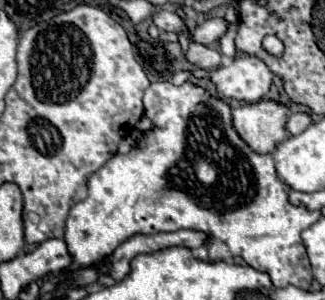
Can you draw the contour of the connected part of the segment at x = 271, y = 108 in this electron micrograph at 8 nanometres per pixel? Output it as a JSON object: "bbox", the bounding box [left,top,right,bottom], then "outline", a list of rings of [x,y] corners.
{"bbox":[233,99,289,153],"outline":[[[273,99],[245,103],[233,109],[233,117],[237,133],[255,153],[271,153],[271,149],[289,135],[285,129],[289,107]]]}

